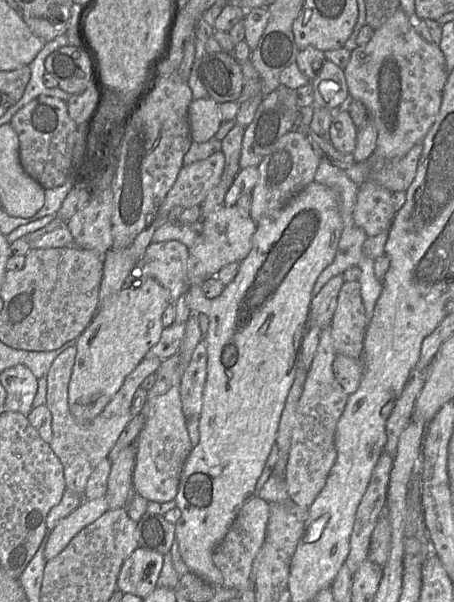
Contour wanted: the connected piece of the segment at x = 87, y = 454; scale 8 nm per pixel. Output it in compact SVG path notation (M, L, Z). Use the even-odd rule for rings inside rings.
M75 344L63 351L52 363L46 376L46 406L52 415L53 436L50 447L63 465L66 488L84 496L89 476L95 467L109 456L120 435L132 420L131 405L134 394L149 375L157 372L162 364L162 360L160 358L144 358L127 375L122 387L104 410L94 419L85 423L79 423L71 414L68 406L68 389L76 353L77 347Z

